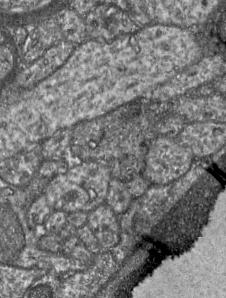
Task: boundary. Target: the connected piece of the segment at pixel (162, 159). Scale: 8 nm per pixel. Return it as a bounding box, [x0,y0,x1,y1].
[141,136,195,184]

